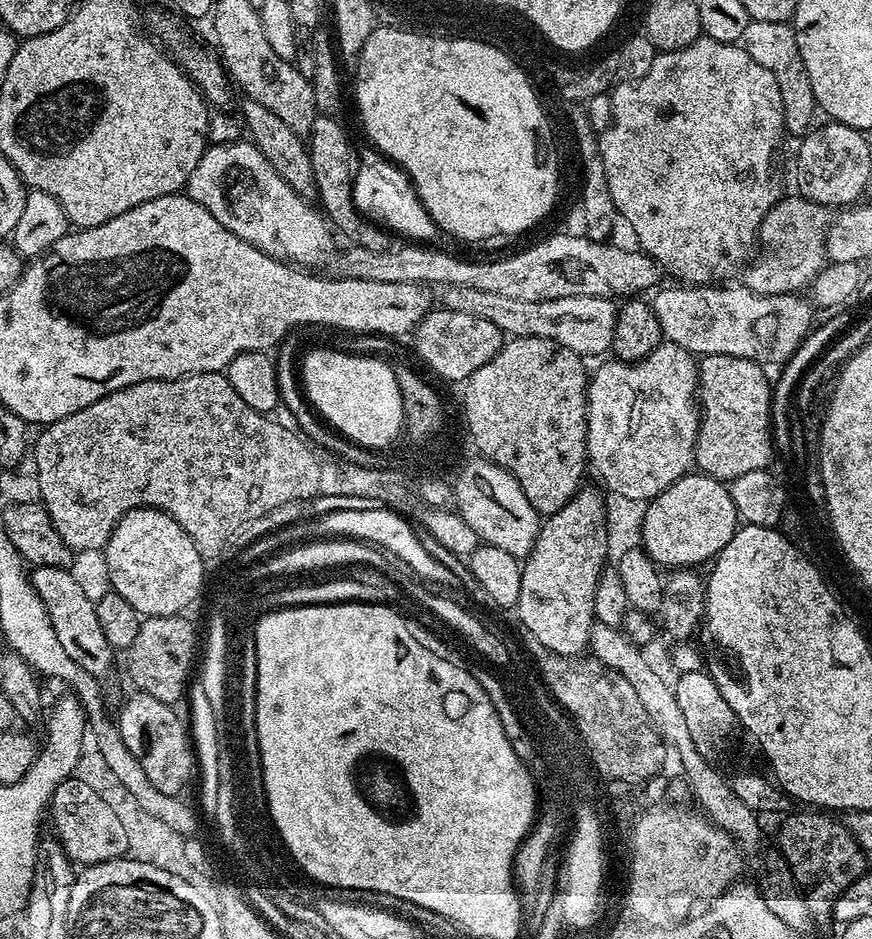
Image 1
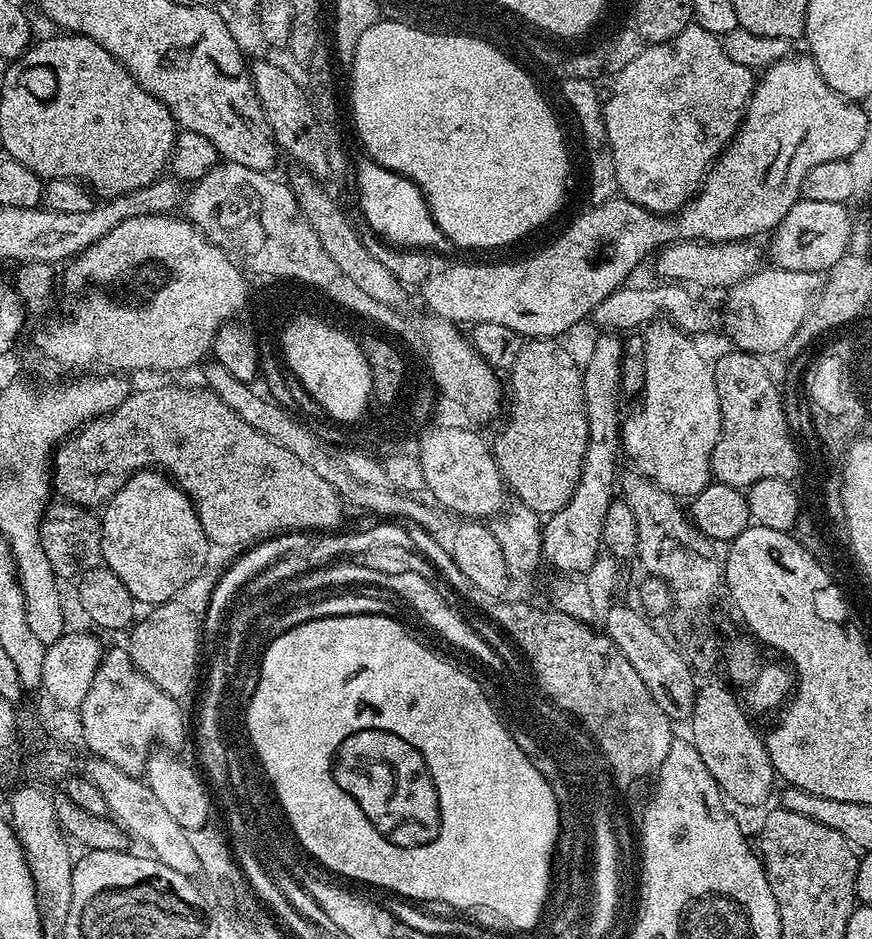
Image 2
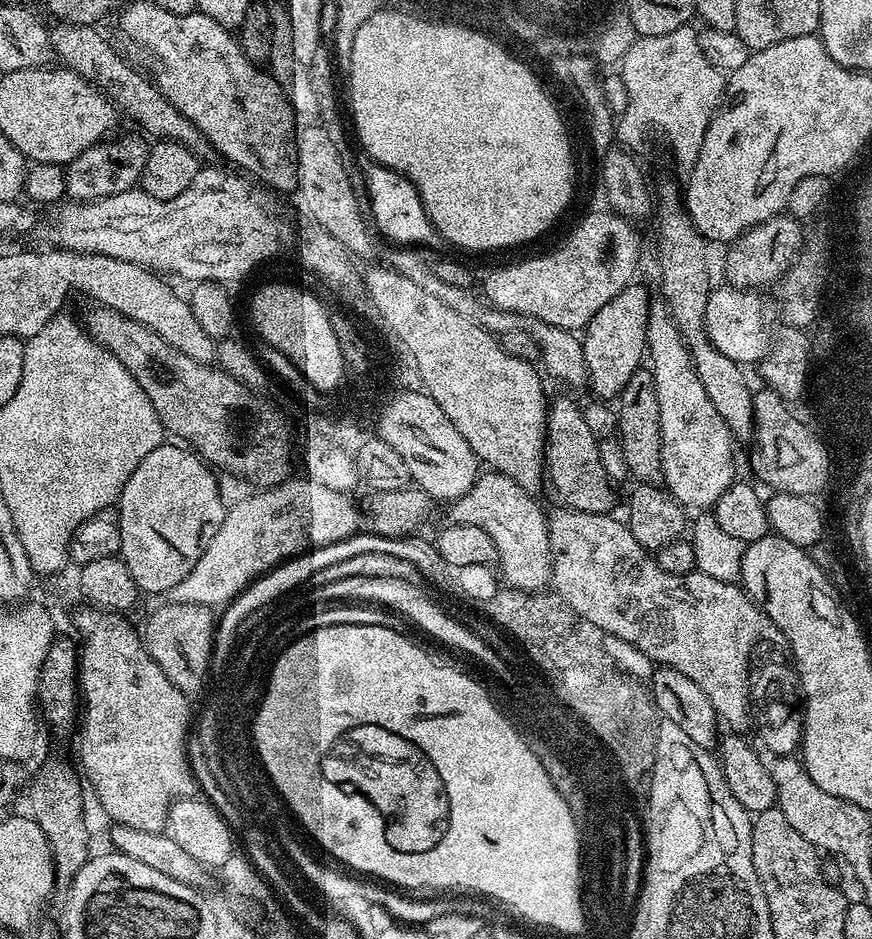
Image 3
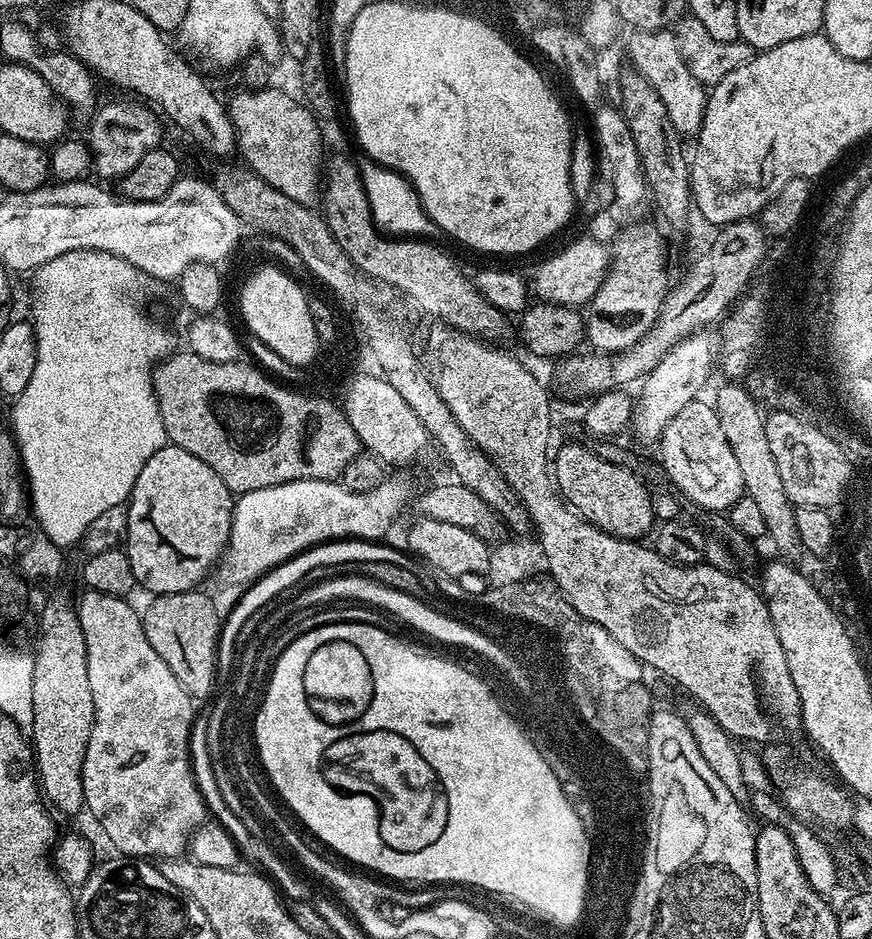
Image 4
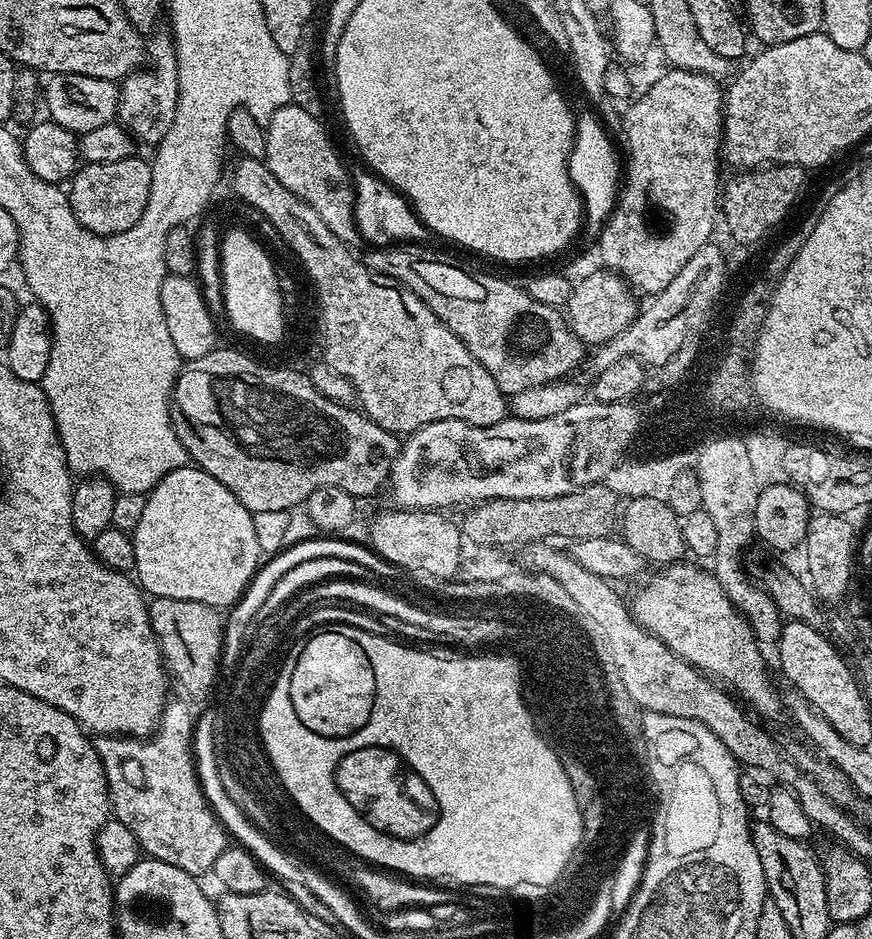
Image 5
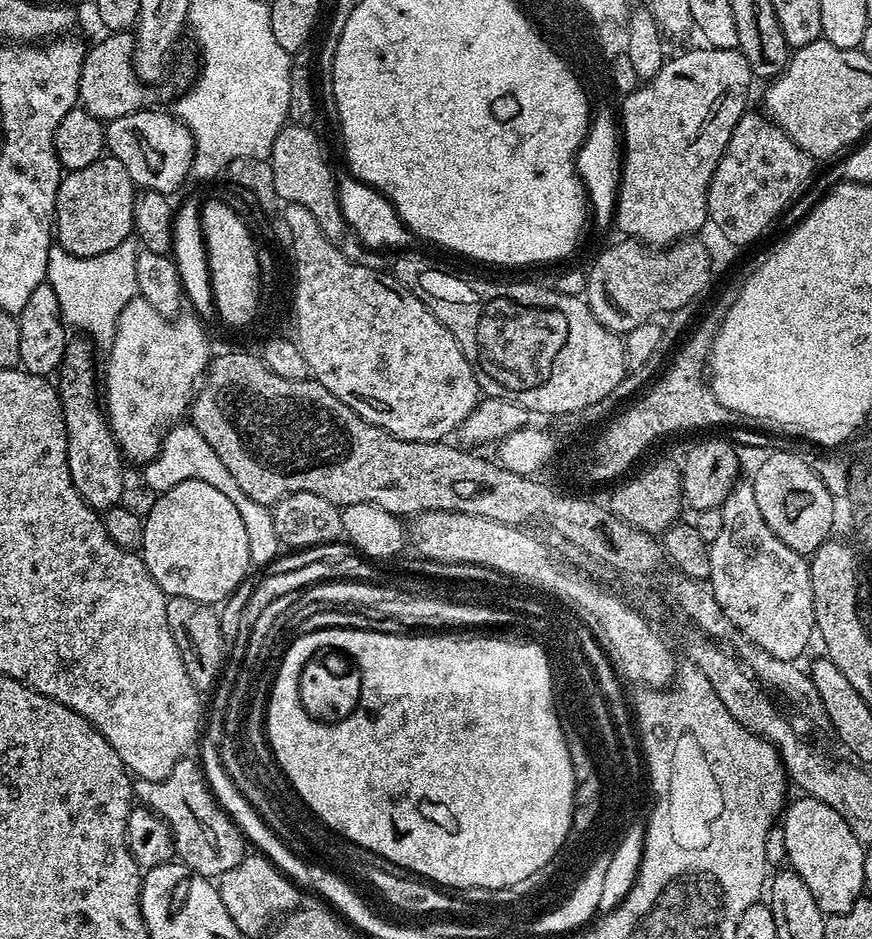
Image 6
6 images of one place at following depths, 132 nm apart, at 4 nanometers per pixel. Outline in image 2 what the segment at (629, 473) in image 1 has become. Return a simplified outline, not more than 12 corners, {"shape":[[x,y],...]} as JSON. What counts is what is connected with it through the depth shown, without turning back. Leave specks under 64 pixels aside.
{"shape":[[651,321],[623,455],[677,498],[713,479],[720,403],[693,337]]}

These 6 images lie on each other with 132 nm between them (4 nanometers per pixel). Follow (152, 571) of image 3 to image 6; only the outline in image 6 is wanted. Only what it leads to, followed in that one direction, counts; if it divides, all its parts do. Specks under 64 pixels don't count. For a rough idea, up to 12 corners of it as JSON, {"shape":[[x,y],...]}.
{"shape":[[206,482],[157,495],[144,565],[167,597],[220,606],[245,583],[238,506]]}

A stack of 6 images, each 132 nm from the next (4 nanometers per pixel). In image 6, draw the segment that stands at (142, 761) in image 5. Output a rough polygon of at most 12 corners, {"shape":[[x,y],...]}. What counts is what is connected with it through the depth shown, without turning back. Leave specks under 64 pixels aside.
{"shape":[[195,759],[134,796],[168,823],[179,863],[219,878],[244,833]]}

